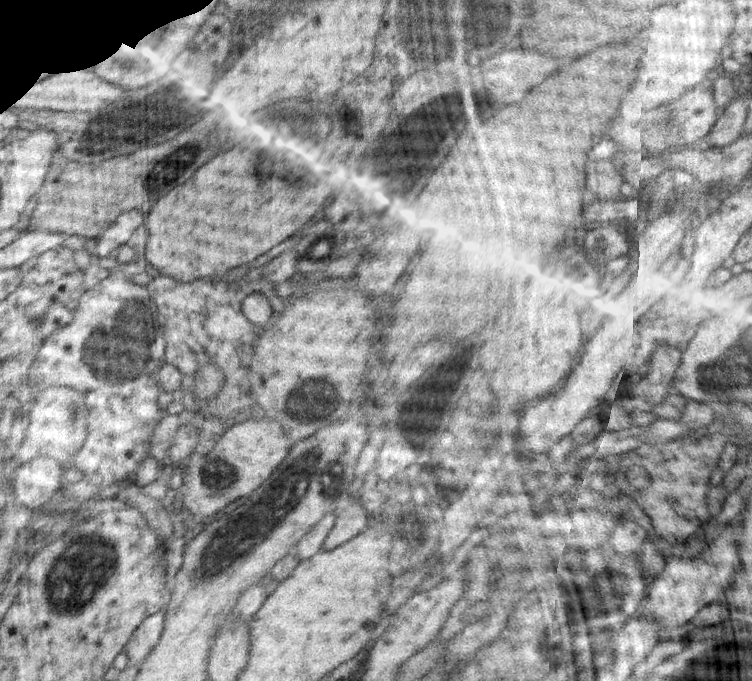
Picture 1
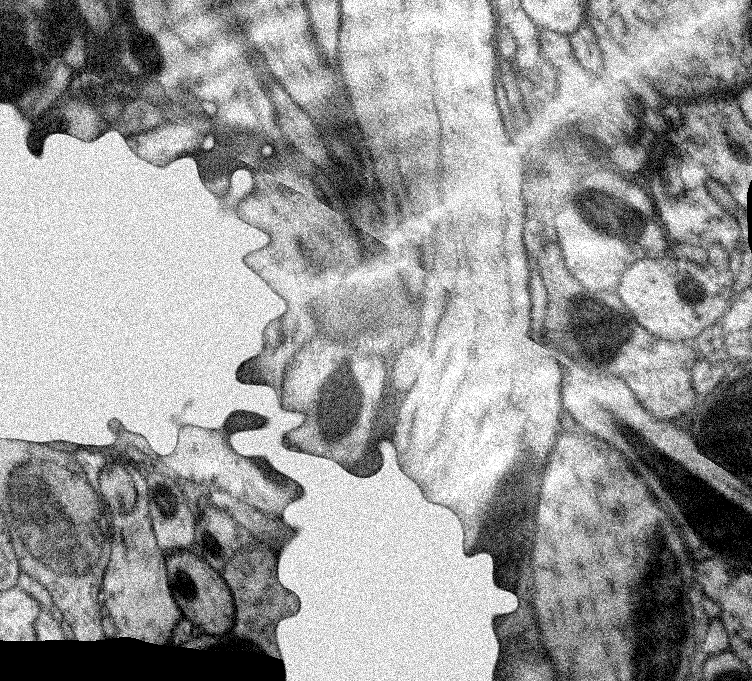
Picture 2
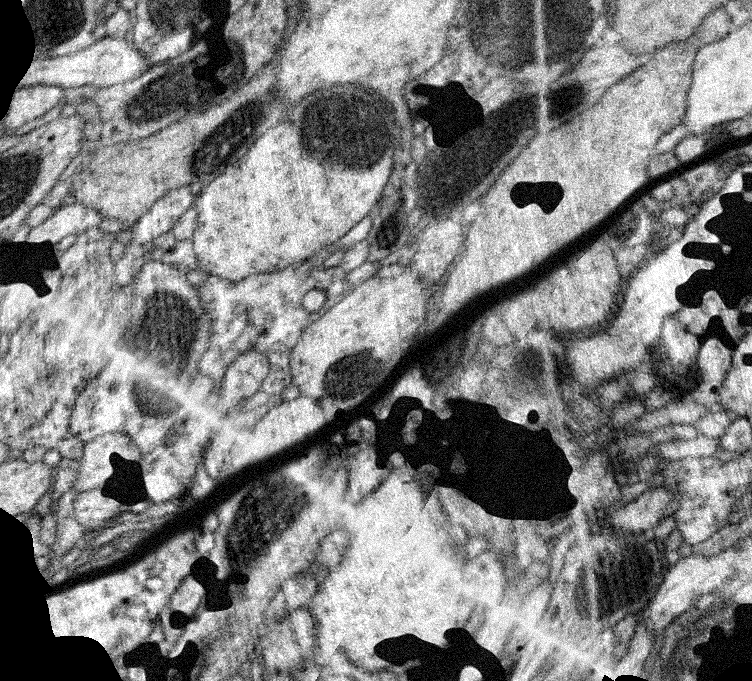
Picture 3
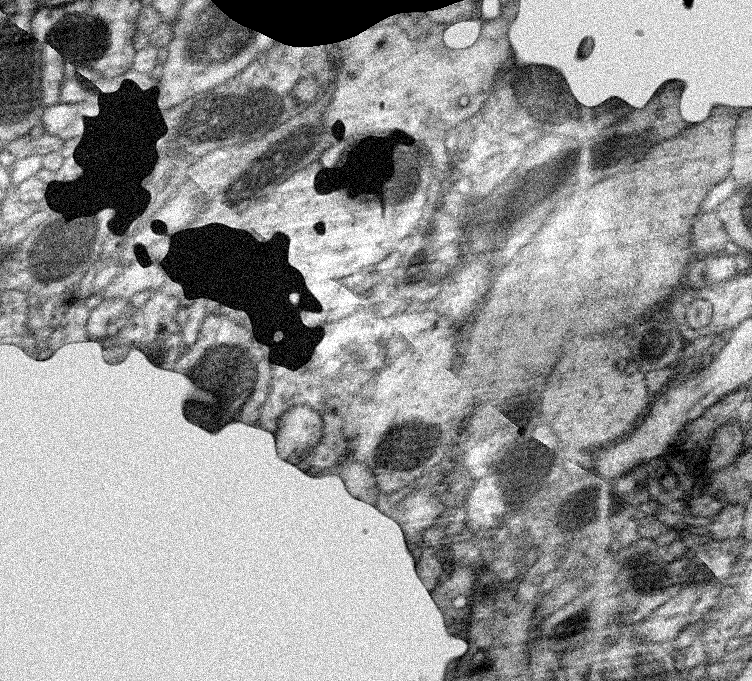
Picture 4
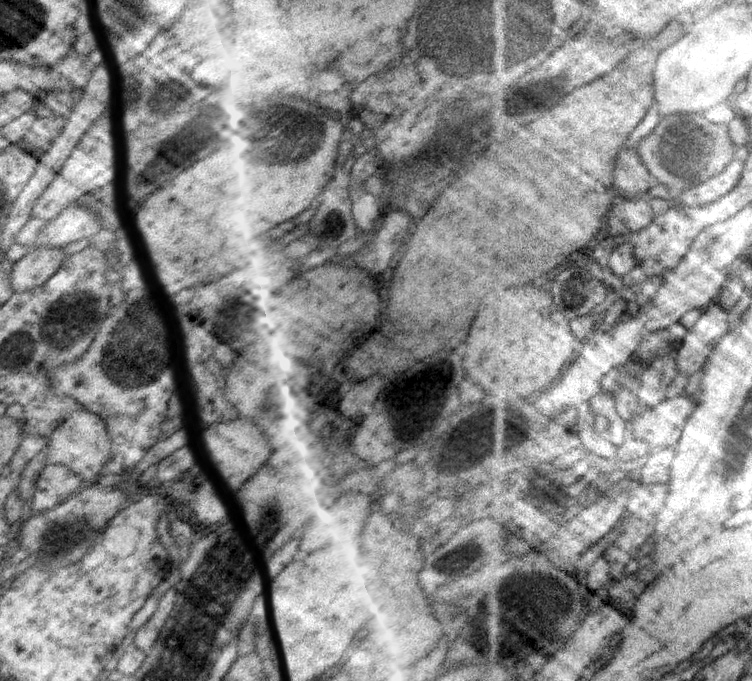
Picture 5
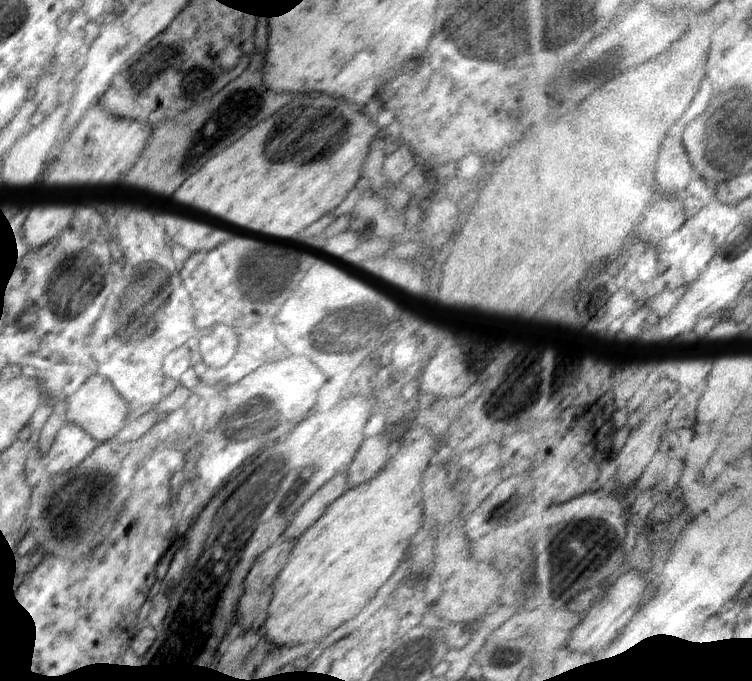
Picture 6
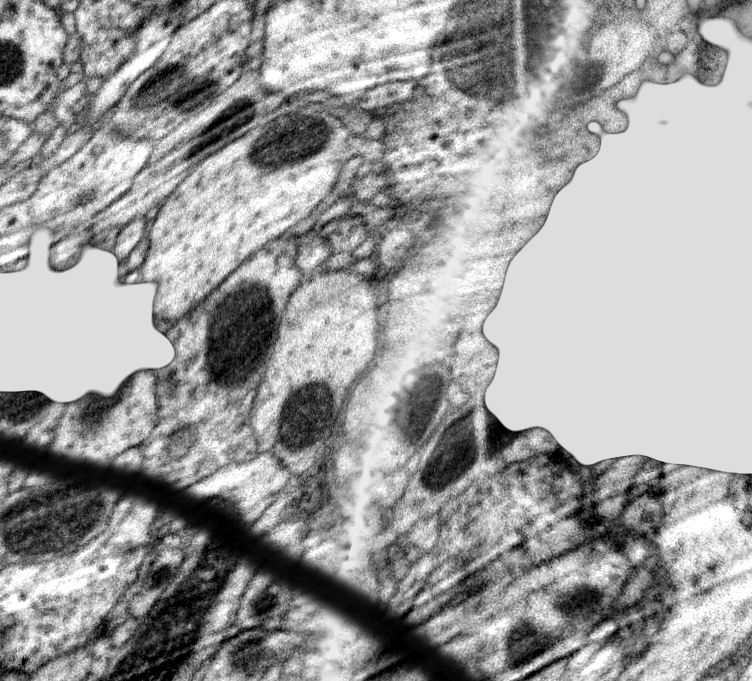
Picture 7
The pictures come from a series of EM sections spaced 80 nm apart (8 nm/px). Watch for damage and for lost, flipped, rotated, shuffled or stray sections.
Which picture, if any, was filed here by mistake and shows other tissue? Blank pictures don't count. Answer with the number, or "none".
2

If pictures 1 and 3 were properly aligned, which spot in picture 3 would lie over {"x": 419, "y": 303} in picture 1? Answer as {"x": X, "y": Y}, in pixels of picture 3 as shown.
{"x": 460, "y": 294}

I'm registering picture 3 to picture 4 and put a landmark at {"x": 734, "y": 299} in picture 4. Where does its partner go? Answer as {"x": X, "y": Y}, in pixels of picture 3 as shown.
{"x": 697, "y": 180}

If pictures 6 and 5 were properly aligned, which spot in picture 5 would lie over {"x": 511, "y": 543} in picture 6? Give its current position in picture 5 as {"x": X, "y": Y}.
{"x": 461, "y": 595}

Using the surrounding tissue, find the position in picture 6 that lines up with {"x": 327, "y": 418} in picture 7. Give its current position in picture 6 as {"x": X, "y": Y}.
{"x": 375, "y": 326}

